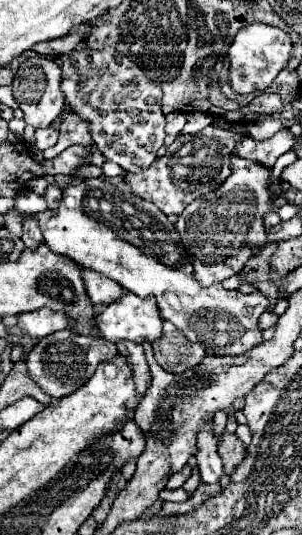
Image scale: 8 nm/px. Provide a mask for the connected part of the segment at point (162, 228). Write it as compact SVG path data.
M85 179L77 185L69 185L63 189L63 199L59 209L37 213L37 219L41 223L43 241L49 245L53 253L61 253L77 261L85 269L93 269L119 285L123 285L127 291L147 297L155 295L157 305L161 309L161 317L165 321L171 321L185 333L185 337L193 343L199 343L209 355L243 355L251 347L255 347L259 341L263 341L263 331L259 329L259 313L263 313L269 307L269 301L263 293L239 293L229 291L221 283L213 283L211 287L201 287L199 281L193 279L193 265L187 259L185 251L179 251L179 233L175 225L167 219L165 213L161 213L153 203L143 201L141 197L135 197L127 185L111 185L105 179Z

